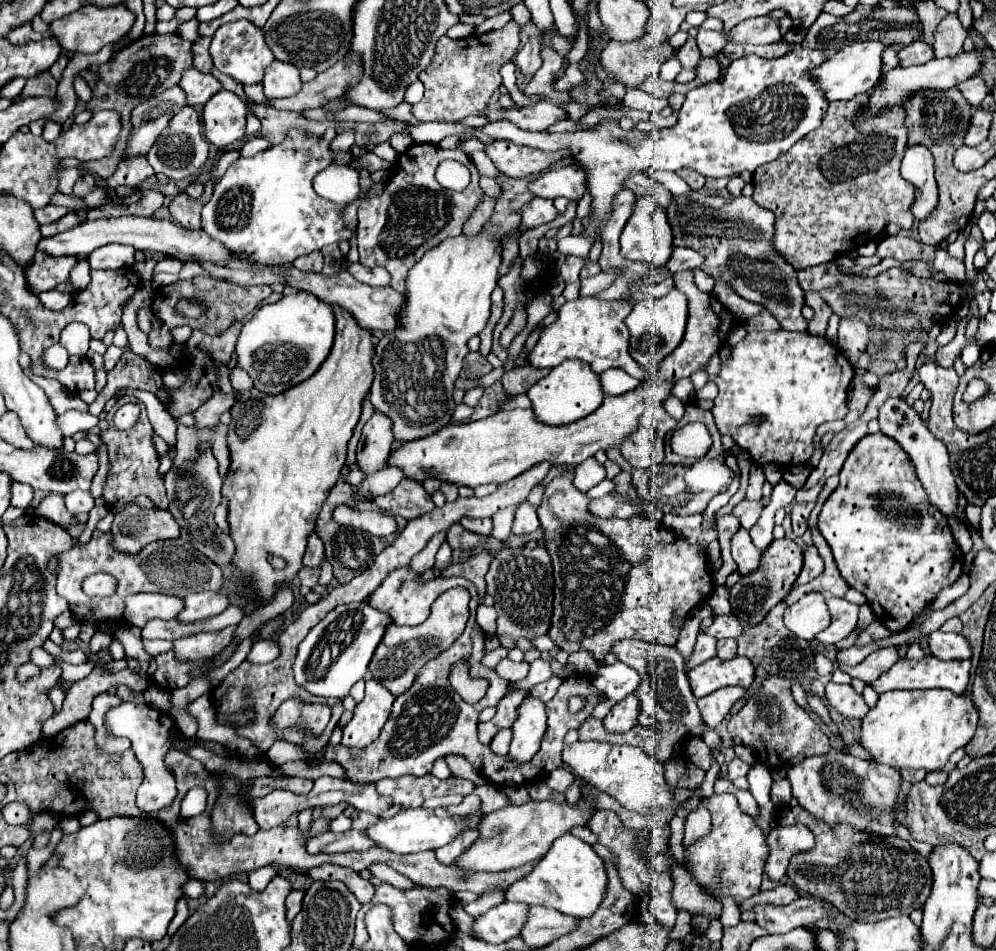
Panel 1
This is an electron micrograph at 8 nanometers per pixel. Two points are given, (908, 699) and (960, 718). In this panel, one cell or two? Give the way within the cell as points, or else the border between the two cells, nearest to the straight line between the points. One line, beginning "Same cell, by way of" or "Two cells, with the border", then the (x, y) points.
Same cell, by way of (908, 710)

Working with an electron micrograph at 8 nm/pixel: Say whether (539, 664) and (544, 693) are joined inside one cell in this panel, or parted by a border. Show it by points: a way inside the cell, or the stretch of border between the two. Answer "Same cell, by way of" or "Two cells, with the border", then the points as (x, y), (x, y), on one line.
Two cells, with the border (526, 691), (529, 690), (531, 686), (535, 686), (535, 684), (542, 684), (543, 682), (549, 680), (549, 678), (553, 677)

